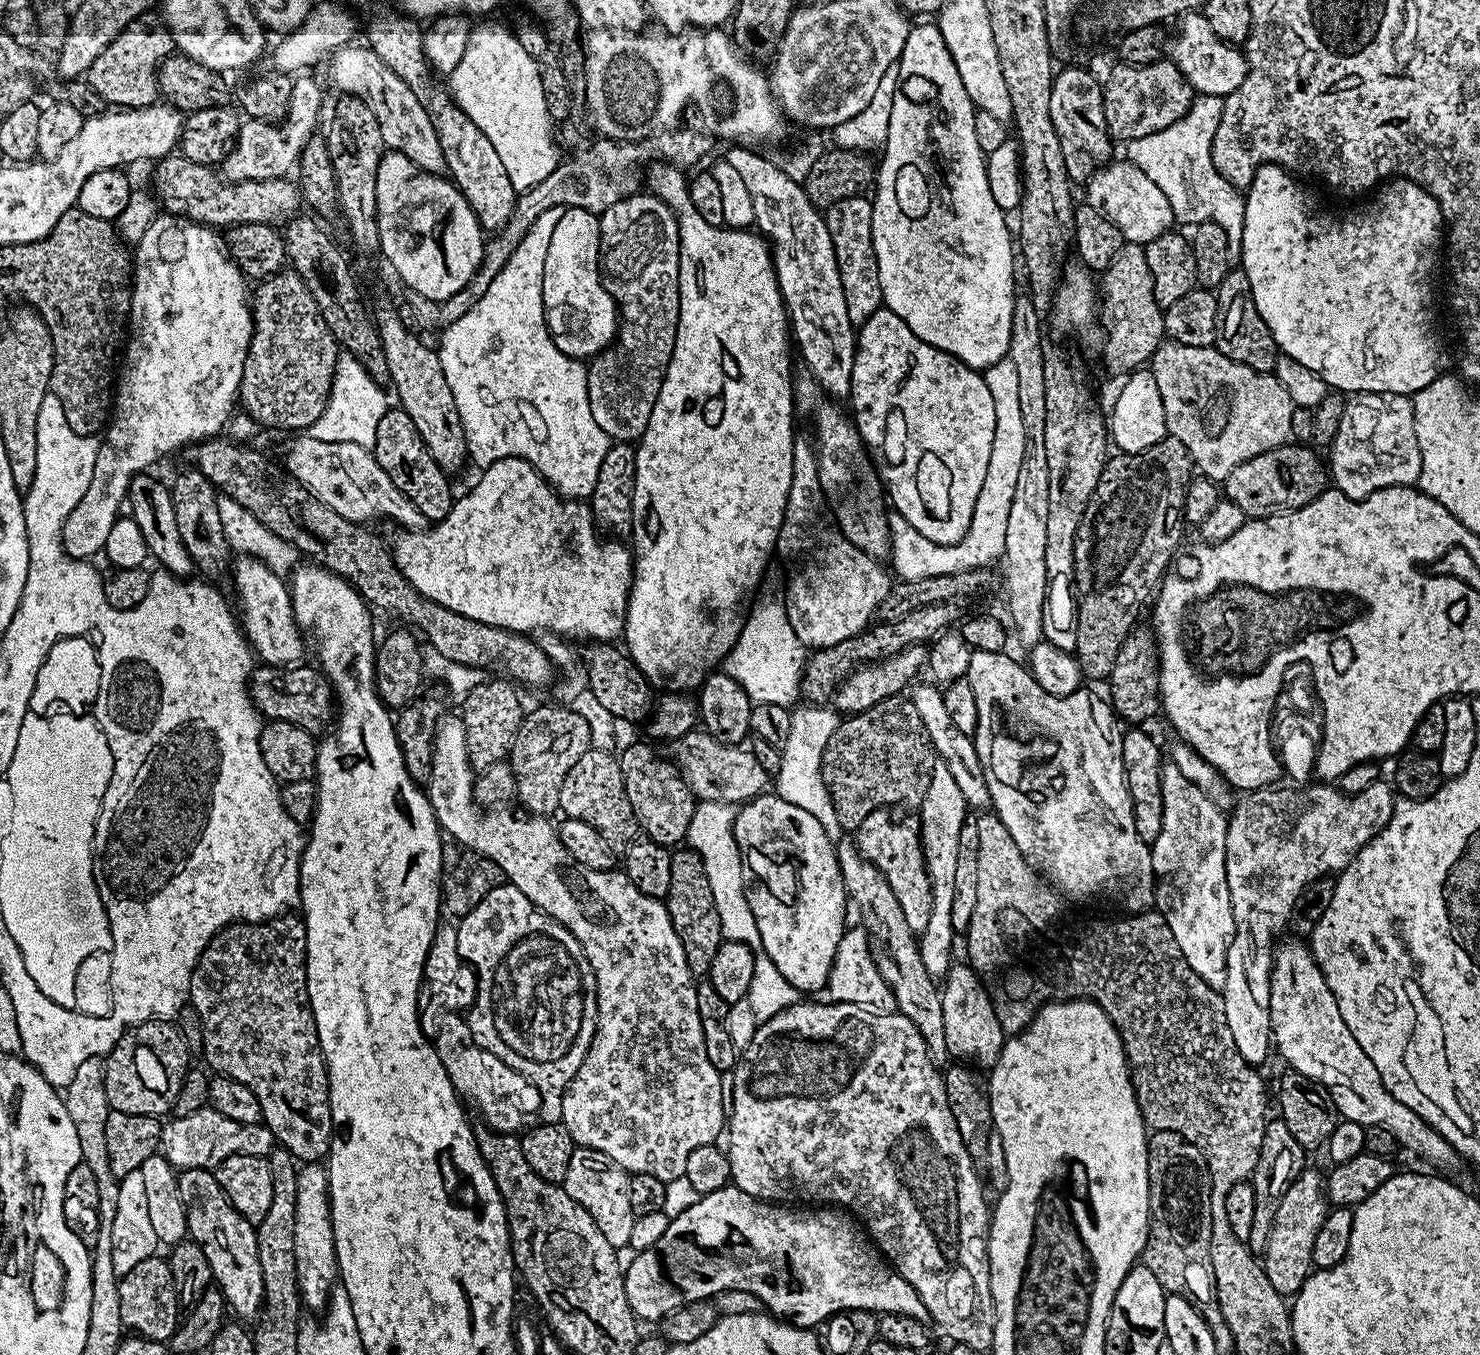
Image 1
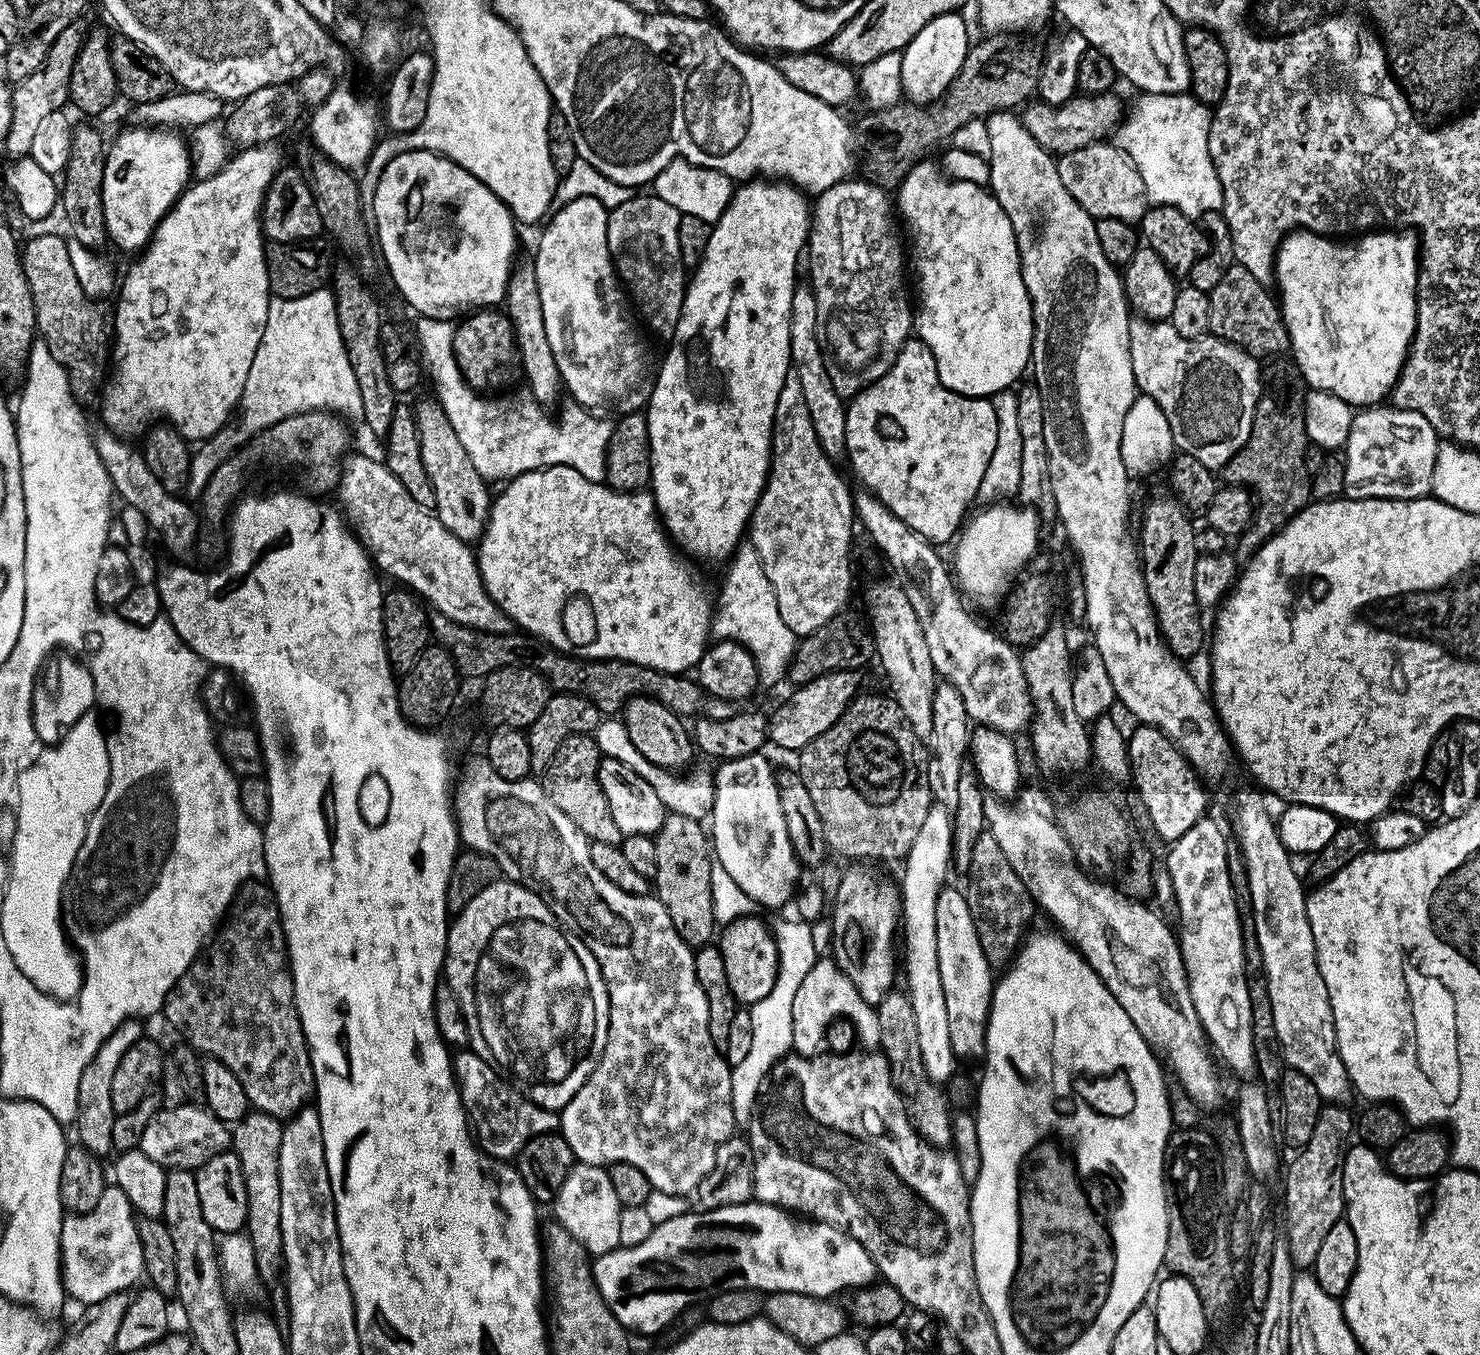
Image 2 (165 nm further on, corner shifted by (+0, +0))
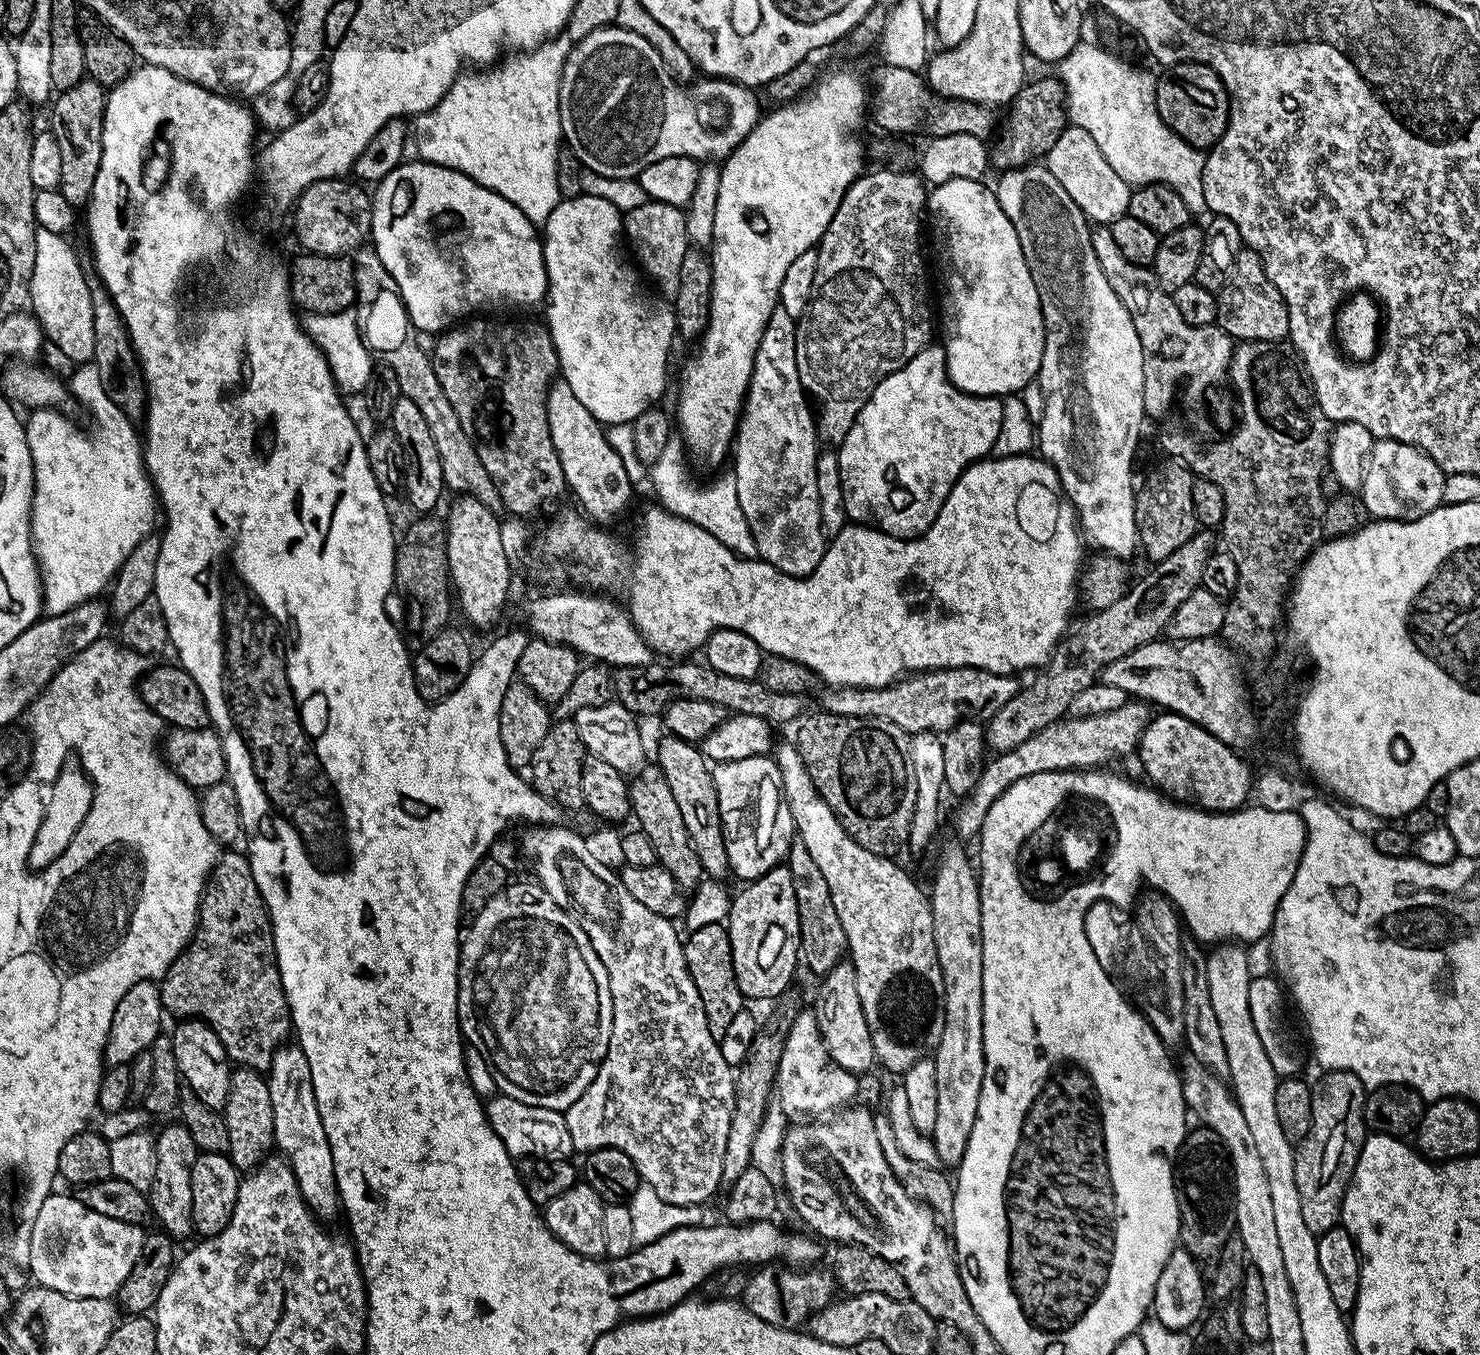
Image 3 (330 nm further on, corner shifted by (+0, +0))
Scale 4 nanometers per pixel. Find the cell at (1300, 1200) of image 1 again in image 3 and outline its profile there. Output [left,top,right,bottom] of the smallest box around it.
[1294,1071,1366,1233]

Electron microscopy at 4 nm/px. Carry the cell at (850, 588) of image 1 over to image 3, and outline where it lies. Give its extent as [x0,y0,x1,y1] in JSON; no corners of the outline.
[734,306,826,576]

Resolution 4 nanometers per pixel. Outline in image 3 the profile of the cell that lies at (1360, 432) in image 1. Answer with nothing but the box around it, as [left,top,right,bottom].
[1358,440,1446,520]

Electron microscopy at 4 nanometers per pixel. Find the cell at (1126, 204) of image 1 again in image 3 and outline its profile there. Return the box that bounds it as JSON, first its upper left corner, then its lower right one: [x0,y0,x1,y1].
[1046,126,1133,226]

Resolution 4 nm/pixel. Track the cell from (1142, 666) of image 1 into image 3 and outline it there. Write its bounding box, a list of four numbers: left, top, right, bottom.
[1136,458,1198,562]

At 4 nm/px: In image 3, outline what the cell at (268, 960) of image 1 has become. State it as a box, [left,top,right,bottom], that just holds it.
[159,850,293,1074]

